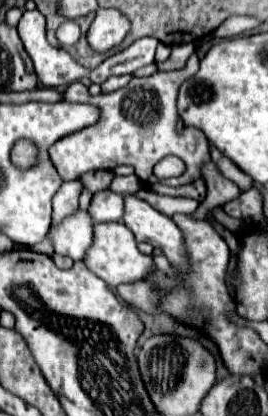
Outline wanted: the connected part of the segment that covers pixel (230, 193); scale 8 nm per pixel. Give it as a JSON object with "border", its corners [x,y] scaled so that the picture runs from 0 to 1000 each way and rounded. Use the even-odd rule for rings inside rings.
{"border":[[[772,387],[772,392],[750,401],[750,425],[757,425],[765,445],[772,445],[772,474],[765,474],[765,483],[743,493],[743,502],[728,507],[728,517],[735,517],[743,526],[765,522],[765,512],[787,507],[795,498],[817,498],[817,493],[847,488],[847,483],[892,474],[892,464],[899,464],[892,450],[884,450],[862,430],[847,430],[847,425],[817,411],[817,401],[810,401],[795,387]]]}

